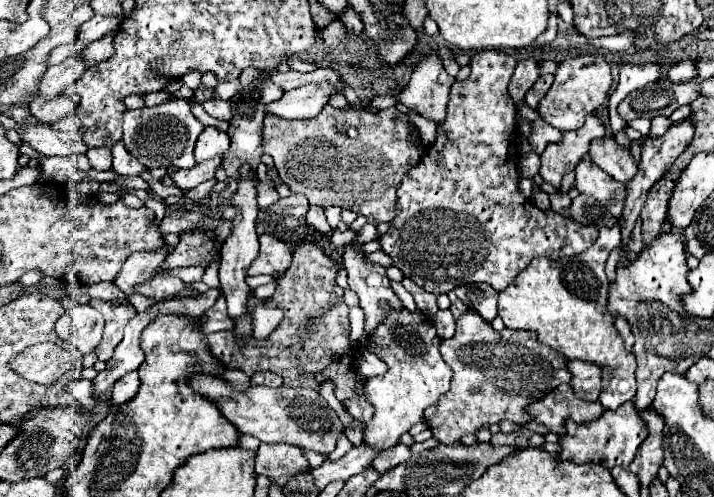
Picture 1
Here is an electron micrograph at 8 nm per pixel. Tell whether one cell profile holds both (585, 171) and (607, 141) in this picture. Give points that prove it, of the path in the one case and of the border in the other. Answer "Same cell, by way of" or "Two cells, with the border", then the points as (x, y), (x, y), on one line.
Two cells, with the border (590, 159), (596, 166), (602, 168), (604, 172), (613, 176), (614, 180), (623, 182), (625, 185)

